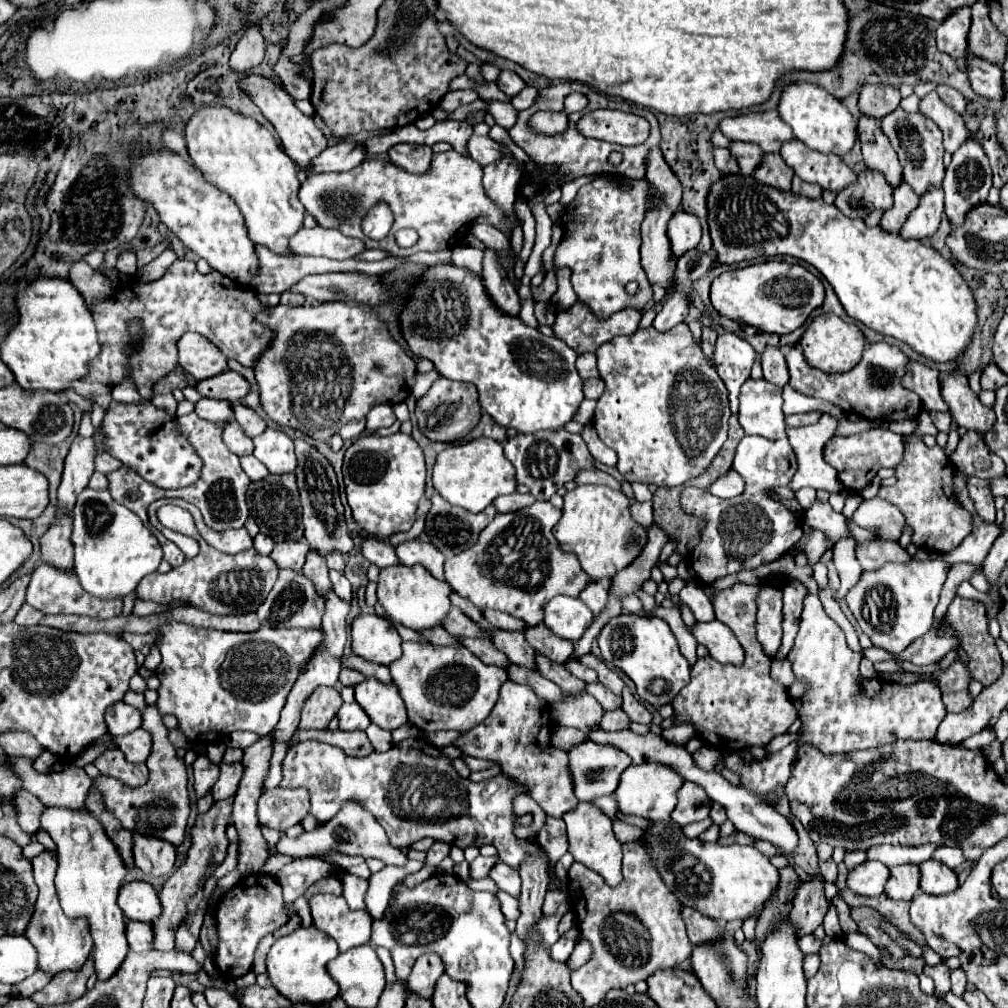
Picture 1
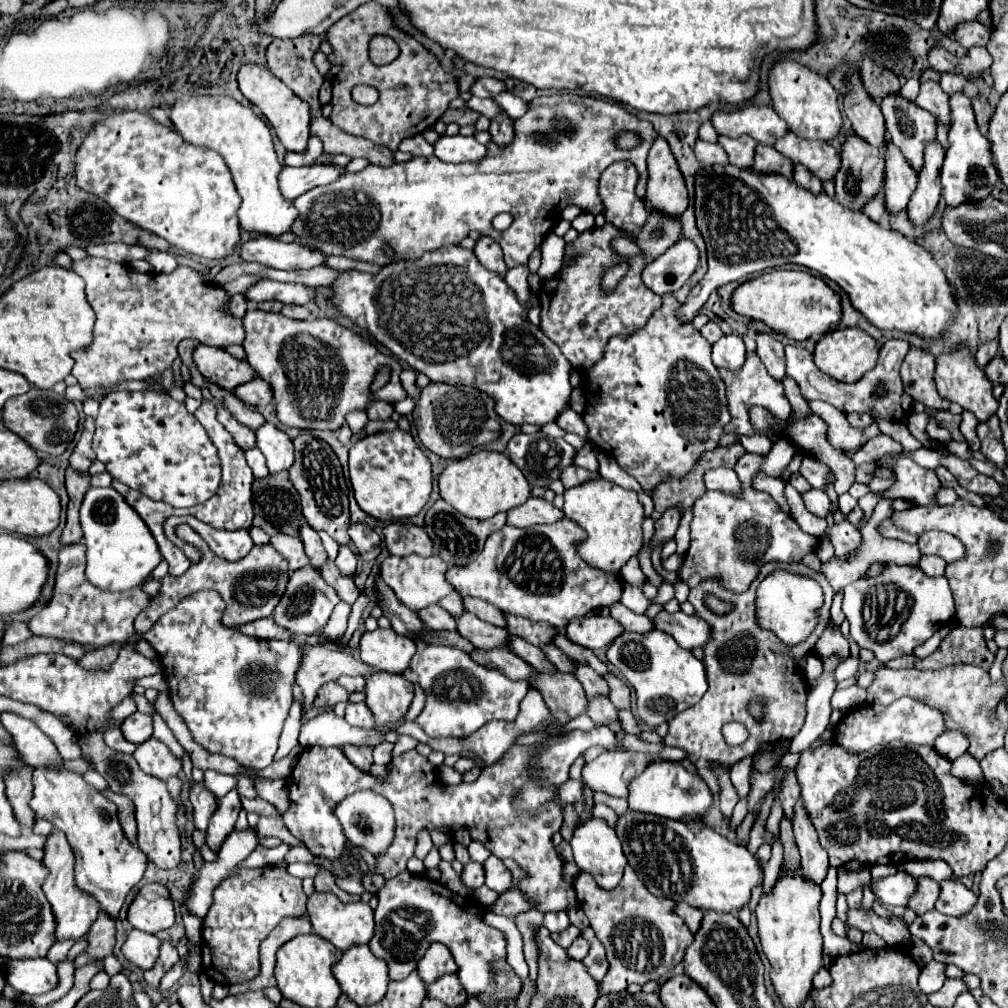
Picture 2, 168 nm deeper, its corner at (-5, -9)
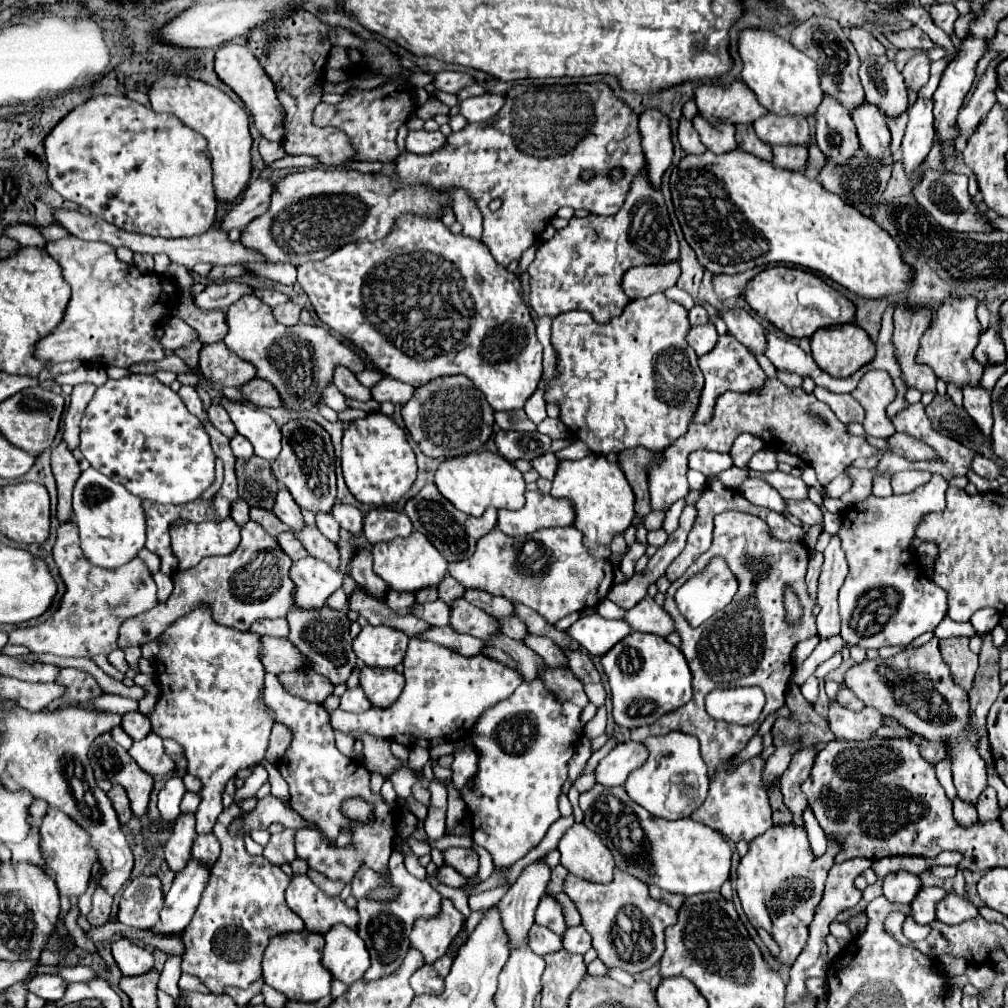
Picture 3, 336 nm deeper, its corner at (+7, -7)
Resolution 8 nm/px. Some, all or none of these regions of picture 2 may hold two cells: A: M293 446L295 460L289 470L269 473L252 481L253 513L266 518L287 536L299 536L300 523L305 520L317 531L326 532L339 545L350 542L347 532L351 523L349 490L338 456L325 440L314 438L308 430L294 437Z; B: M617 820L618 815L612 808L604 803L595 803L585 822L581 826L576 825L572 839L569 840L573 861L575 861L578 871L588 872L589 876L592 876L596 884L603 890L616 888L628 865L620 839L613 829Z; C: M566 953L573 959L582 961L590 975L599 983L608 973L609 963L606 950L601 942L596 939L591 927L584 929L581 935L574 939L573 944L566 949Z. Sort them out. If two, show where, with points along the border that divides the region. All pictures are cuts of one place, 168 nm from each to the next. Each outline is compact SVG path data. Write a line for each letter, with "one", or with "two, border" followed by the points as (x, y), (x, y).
A: two, border (287, 470), (288, 478), (299, 496), (302, 517), (304, 519)
B: two, border (589, 816), (601, 817), (612, 827)
C: two, border (580, 935), (590, 945), (587, 953), (580, 960)

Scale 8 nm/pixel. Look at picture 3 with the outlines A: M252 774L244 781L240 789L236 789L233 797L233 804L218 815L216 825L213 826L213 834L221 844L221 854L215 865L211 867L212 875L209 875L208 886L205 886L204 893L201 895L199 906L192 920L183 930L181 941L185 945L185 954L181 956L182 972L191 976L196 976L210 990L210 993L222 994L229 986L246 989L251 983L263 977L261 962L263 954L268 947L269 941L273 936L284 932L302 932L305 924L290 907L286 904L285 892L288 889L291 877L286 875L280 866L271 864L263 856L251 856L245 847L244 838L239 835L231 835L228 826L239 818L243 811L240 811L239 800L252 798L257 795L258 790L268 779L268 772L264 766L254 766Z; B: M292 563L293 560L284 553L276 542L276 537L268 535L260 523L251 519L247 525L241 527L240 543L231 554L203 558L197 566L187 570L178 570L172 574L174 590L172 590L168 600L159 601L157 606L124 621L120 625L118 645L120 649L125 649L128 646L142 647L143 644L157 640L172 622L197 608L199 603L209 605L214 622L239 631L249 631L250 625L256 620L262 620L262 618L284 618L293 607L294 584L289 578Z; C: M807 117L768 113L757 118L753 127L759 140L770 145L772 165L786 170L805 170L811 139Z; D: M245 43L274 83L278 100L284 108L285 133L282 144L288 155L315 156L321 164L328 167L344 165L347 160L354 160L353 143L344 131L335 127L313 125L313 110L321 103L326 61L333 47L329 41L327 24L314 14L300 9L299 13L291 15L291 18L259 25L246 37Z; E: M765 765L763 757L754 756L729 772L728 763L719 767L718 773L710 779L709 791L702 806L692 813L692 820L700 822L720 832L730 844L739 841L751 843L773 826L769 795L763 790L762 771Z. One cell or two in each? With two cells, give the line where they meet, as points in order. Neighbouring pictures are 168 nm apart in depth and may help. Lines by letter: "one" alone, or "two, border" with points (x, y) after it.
A: one
B: one
C: two, border (771, 147), (782, 144), (804, 145), (807, 147)
D: one
E: one

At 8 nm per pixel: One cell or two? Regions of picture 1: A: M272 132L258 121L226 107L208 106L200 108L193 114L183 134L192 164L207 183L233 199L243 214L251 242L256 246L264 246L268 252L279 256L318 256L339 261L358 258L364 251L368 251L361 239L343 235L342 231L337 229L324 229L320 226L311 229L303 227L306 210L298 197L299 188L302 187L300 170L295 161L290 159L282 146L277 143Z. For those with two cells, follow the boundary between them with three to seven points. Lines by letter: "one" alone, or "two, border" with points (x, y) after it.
A: two, border (303, 228), (289, 239), (290, 249), (296, 256)

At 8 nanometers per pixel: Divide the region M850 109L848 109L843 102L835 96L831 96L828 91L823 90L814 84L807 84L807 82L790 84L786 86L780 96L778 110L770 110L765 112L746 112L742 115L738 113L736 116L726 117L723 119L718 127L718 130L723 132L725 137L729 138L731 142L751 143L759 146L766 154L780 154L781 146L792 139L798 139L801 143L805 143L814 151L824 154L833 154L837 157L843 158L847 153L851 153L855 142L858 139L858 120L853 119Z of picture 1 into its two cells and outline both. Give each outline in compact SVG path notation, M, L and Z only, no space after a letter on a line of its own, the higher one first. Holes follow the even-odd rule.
M807 82L786 86L780 96L778 113L781 119L791 127L795 138L814 151L833 154L843 158L851 153L858 139L858 120L853 119L850 109L828 91Z
M778 110L765 112L745 111L743 115L737 113L736 116L723 119L718 130L721 130L723 135L729 138L731 142L754 144L755 146L759 146L766 154L780 154L783 144L791 142L792 139L796 139L791 127L788 127L787 123L779 116Z

